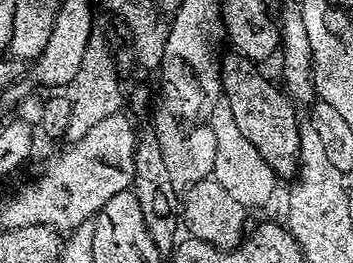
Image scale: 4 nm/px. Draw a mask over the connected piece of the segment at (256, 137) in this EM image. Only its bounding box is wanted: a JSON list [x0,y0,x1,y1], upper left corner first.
[221,52,302,179]

